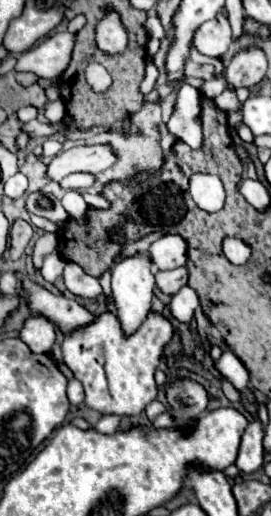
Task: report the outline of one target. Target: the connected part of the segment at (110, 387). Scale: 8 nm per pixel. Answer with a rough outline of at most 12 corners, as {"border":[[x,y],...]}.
{"border":[[114,311],[70,331],[62,361],[104,415],[138,415],[174,337],[150,311],[124,335]]}

